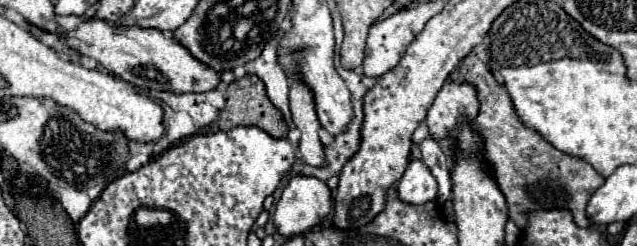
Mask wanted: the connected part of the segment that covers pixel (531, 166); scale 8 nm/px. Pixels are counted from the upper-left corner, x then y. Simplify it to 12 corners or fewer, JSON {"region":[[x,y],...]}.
{"region":[[470,53],[450,77],[482,107],[472,125],[508,201],[570,209],[578,227],[604,177],[520,121],[506,87]]}

